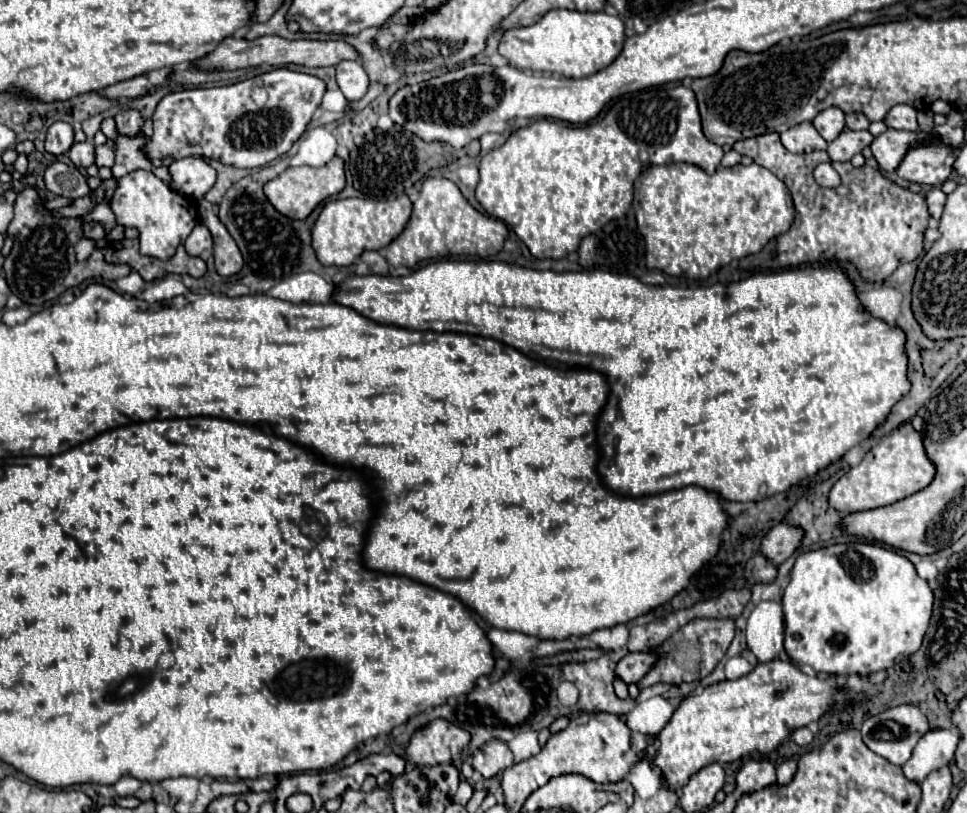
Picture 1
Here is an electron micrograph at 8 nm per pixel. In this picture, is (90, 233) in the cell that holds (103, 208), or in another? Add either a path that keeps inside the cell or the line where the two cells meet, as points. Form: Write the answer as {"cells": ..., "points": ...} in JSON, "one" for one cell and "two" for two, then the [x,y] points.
{"cells":"two","points":[[83,224],[98,223],[99,225],[102,225],[104,227],[106,235]]}

